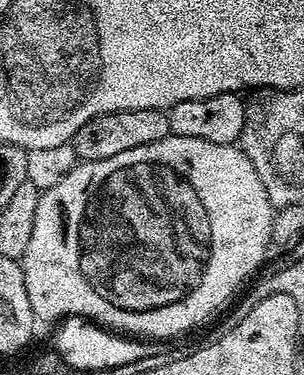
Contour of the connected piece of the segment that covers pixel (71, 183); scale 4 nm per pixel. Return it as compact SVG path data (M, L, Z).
M166 136L161 142L149 142L149 146L137 146L137 150L124 150L122 154L113 154L113 158L101 158L100 160L84 160L75 165L71 172L65 174L55 186L40 191L37 204L37 218L33 218L33 234L29 238L29 246L21 261L25 274L25 294L29 294L29 306L33 306L33 314L36 321L53 320L59 322L67 316L83 316L84 319L94 321L98 325L110 326L123 334L134 334L139 338L153 338L151 336L179 336L198 324L203 324L211 316L214 308L219 308L251 275L253 277L260 271L260 265L268 259L271 247L271 217L273 209L269 202L269 194L265 194L265 186L261 186L261 178L257 178L257 170L253 170L253 162L243 153L242 147L235 144L218 144L217 142L205 142L205 138L185 138L184 136Z

